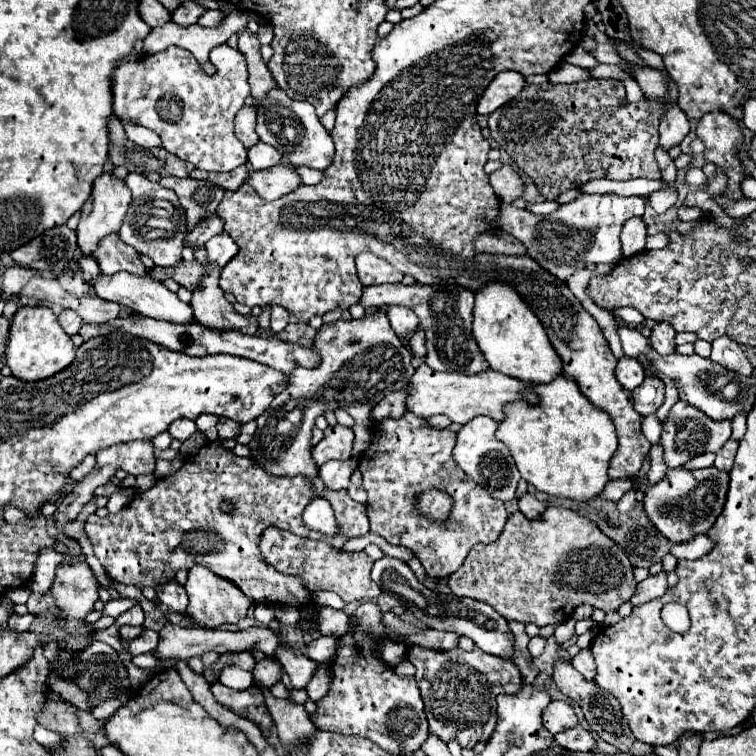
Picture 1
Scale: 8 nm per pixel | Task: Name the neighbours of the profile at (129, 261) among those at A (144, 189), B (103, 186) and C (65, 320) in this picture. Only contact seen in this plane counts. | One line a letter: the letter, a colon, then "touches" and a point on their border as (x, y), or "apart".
A: touches (128, 244)
B: touches (100, 240)
C: apart

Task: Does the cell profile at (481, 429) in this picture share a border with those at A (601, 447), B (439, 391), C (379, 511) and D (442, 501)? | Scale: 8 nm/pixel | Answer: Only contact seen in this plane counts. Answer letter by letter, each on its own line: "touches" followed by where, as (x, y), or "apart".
A: touches (509, 451)
B: touches (482, 415)
C: touches (471, 477)
D: apart

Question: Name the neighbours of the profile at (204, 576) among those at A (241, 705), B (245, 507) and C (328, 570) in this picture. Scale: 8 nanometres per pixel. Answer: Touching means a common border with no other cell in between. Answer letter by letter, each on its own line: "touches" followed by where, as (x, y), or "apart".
A: apart
B: touches (225, 579)
C: apart

